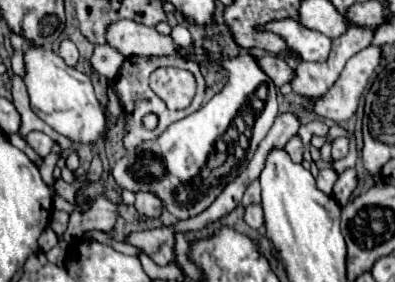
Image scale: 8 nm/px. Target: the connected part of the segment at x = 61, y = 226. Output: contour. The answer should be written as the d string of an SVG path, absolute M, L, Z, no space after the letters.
M54 210L54 212L52 212L50 228L56 232L58 238L66 232L66 228L68 228L68 220L70 220L70 214L68 214L68 212L60 212L60 210Z

